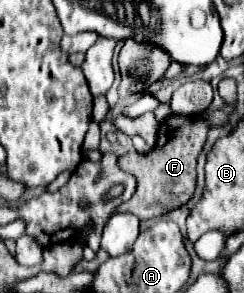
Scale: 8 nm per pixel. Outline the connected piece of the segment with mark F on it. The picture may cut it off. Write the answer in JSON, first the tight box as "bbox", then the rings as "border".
{"bbox":[118,111,226,219],"border":[[[214,111],[210,119],[206,119],[204,115],[198,117],[176,117],[172,115],[168,121],[164,121],[160,125],[160,133],[158,133],[158,143],[156,147],[146,153],[128,153],[124,157],[118,159],[118,165],[122,171],[132,173],[138,181],[138,189],[132,195],[130,201],[122,203],[118,207],[118,211],[128,211],[134,213],[140,219],[154,219],[160,217],[164,213],[168,213],[170,209],[176,209],[180,205],[184,205],[192,193],[194,193],[194,185],[196,185],[196,159],[204,147],[206,141],[206,133],[210,127],[214,125],[224,125],[226,123],[226,113],[224,111]]]}

